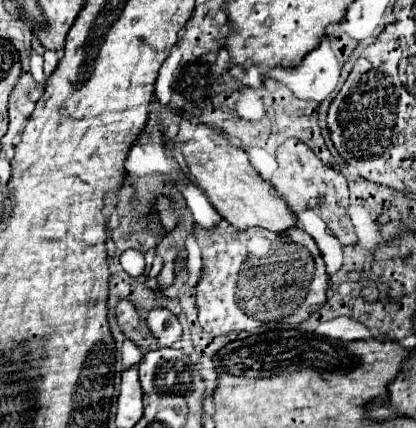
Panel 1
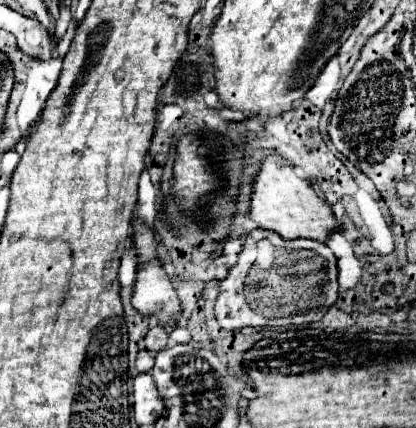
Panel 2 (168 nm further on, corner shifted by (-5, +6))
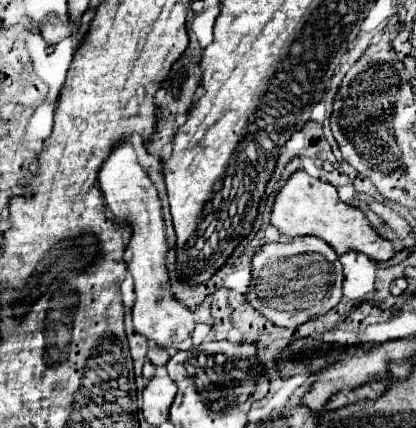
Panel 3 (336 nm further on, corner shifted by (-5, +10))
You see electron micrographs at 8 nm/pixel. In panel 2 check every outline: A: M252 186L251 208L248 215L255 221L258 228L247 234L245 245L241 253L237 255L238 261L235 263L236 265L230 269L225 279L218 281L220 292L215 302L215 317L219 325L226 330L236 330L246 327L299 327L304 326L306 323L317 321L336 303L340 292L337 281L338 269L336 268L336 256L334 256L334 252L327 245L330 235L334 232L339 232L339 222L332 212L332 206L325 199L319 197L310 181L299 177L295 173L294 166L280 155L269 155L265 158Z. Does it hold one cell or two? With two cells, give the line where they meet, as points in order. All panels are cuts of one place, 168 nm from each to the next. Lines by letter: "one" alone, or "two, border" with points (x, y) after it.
A: two, border (258, 228), (272, 230), (285, 239), (304, 237), (319, 240), (326, 244)

